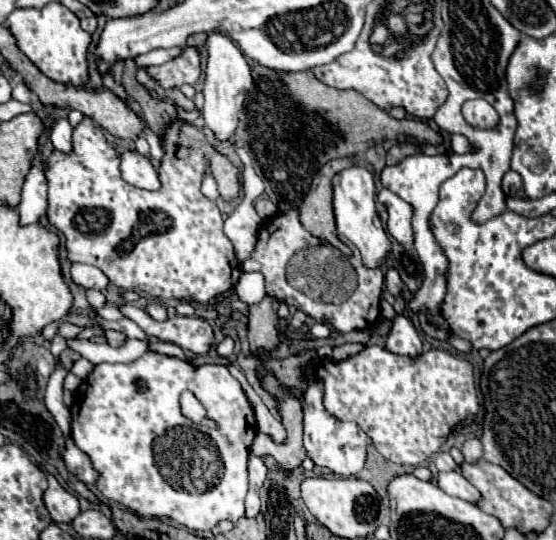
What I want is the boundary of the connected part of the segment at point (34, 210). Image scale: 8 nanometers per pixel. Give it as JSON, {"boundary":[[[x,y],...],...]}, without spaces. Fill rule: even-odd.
{"boundary":[[[32,165],[24,189],[22,189],[22,201],[18,205],[18,215],[20,215],[20,225],[32,225],[38,223],[40,217],[46,213],[46,177],[38,165]]]}

